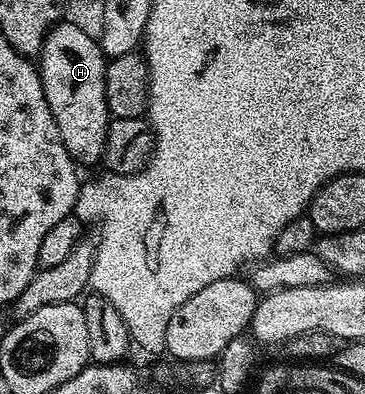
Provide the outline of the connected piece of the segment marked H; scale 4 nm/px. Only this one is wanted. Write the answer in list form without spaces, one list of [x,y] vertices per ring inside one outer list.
[[[67,23],[56,24],[54,28],[48,30],[47,36],[43,39],[43,49],[37,57],[39,77],[41,86],[45,90],[45,102],[49,102],[49,110],[53,114],[53,122],[57,122],[57,130],[65,150],[69,150],[72,160],[80,165],[98,165],[103,154],[109,123],[109,113],[105,102],[105,70],[108,57],[104,56],[98,39],[92,33],[90,36],[85,29]]]

